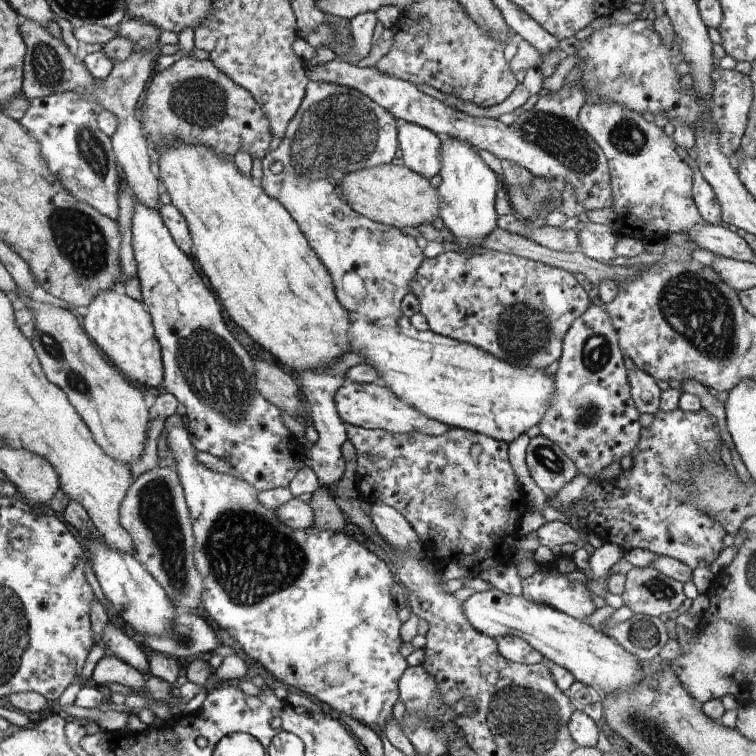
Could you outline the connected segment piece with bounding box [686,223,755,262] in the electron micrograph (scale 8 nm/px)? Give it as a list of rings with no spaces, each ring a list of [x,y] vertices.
[[[703,223],[692,227],[686,233],[699,248],[710,250],[715,255],[748,262],[754,258],[755,252],[749,247],[744,233],[732,232],[722,225],[706,226]]]

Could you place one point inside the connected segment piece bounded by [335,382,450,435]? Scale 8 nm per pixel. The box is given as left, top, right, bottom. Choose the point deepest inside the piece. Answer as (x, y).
(370, 405)

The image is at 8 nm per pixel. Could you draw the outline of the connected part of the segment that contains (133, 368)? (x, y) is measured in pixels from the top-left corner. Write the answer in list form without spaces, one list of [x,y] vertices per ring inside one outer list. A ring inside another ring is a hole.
[[[112,289],[101,292],[88,306],[84,317],[84,328],[88,336],[95,341],[104,354],[113,360],[130,381],[158,388],[162,385],[162,358],[160,358],[160,344],[154,336],[154,327],[150,320],[150,313],[144,310],[142,302],[132,300],[126,294],[114,292]]]

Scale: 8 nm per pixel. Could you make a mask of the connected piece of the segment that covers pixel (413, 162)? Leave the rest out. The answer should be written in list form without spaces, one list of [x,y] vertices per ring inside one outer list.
[[[405,122],[399,128],[399,141],[404,164],[408,168],[427,177],[428,180],[439,174],[442,162],[442,143],[437,134],[423,126]]]

